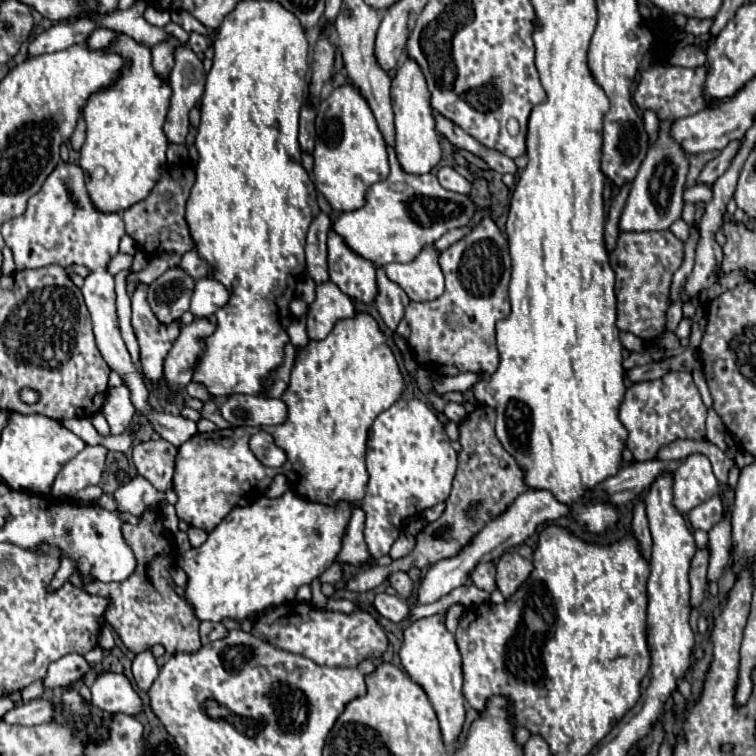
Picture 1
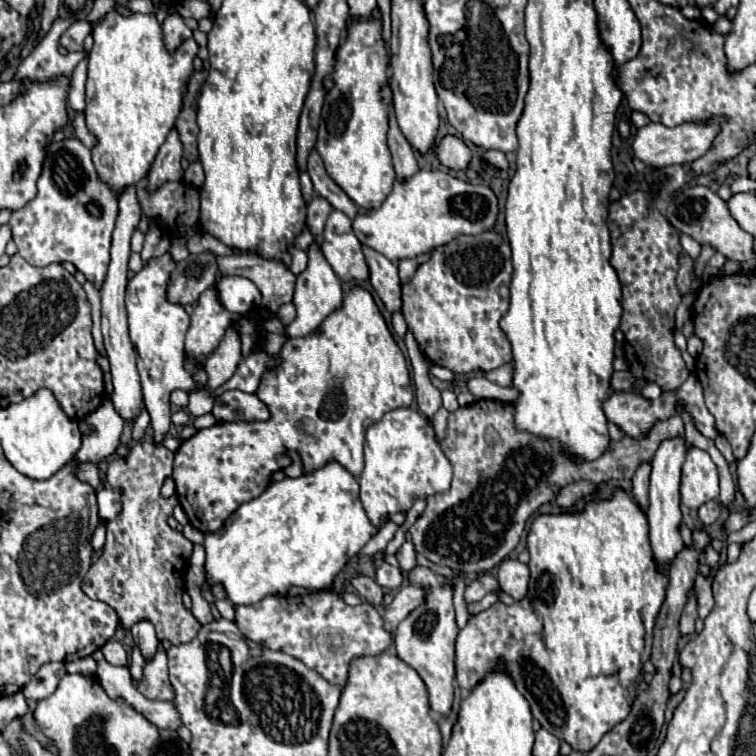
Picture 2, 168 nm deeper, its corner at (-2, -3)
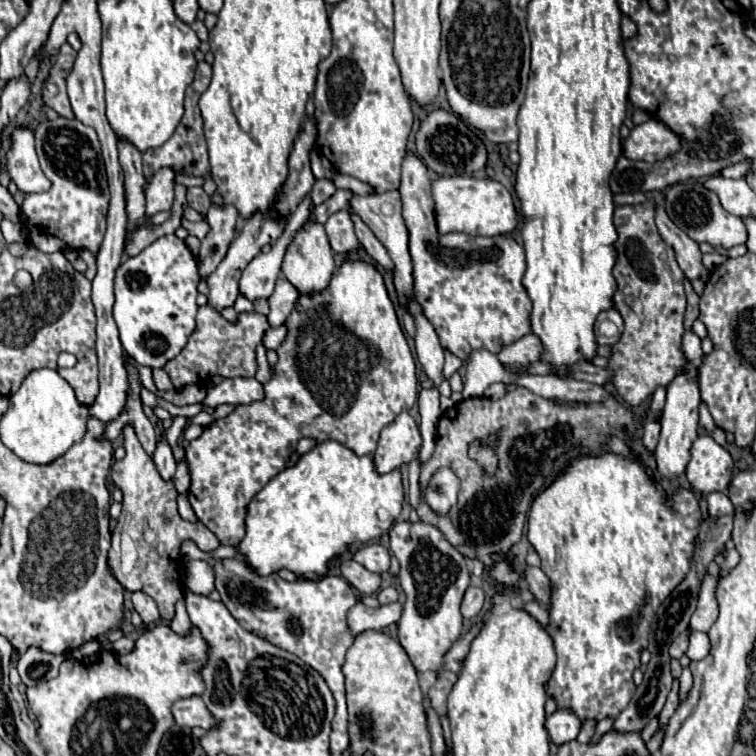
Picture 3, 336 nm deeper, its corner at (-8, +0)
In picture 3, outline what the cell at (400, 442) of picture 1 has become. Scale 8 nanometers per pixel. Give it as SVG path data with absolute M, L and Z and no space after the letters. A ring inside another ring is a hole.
M402 411L390 425L380 431L380 441L372 453L380 475L392 473L402 465L410 465L422 449L420 427L408 411Z

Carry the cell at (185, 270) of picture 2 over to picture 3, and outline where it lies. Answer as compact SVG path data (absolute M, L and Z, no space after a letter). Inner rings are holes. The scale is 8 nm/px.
M212 205L206 213L206 219L212 229L204 237L202 247L196 255L200 279L208 279L208 275L224 259L224 255L234 239L234 225L238 221L238 211L232 205L226 205L226 207Z

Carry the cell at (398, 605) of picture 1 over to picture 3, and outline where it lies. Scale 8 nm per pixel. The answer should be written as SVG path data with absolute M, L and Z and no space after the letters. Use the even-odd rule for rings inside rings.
M344 559L344 561L340 563L340 571L342 571L344 579L346 579L354 589L358 589L362 595L372 595L372 593L376 593L376 591L380 589L380 585L382 585L380 575L368 571L366 567L362 567L360 563L356 563L356 561L352 561L352 559Z

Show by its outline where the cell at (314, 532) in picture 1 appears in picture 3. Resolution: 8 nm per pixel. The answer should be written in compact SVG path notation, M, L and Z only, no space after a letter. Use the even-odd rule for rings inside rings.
M324 441L310 453L302 455L290 469L280 471L268 485L252 499L246 515L246 535L238 543L238 553L256 571L256 575L272 575L280 569L292 571L298 579L322 579L328 575L330 563L348 549L362 547L380 539L402 510L402 481L400 471L378 475L374 471L372 455L354 455L348 447L336 441Z

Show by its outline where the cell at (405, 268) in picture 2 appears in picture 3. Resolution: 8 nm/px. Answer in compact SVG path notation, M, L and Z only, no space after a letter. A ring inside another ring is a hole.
M422 389L418 395L418 407L420 407L420 433L422 433L422 451L420 451L420 465L428 461L428 457L434 451L436 445L436 423L440 421L442 409L440 409L440 393L436 389Z

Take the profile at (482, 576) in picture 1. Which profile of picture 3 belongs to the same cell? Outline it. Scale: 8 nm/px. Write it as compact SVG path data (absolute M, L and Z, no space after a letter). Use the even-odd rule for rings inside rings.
M474 585L468 587L466 593L464 593L464 599L462 599L462 617L464 617L466 621L468 621L468 619L474 619L474 617L482 611L484 599L486 599L484 589L474 587Z

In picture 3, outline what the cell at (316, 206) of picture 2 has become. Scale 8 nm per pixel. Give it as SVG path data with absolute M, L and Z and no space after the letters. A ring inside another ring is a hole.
M320 179L320 181L316 181L314 187L312 187L312 201L314 201L314 205L320 205L320 203L324 203L326 199L330 199L334 193L336 193L334 183L328 181L328 179Z

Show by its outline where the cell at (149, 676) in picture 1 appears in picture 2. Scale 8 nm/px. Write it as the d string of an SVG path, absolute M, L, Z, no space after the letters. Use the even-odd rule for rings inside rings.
M140 620L130 630L132 630L132 636L134 636L134 642L140 644L140 648L142 648L144 658L150 660L150 654L154 654L154 650L158 648L158 638L156 638L152 622L150 620Z

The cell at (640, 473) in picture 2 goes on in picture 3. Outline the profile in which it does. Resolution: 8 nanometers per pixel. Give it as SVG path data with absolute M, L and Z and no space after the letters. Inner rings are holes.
M648 421L646 427L644 427L644 439L642 439L646 451L654 453L656 443L658 443L658 433L660 433L660 423L658 421Z

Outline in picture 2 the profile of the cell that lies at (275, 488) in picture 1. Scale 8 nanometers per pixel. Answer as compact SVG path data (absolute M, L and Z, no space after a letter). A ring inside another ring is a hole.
M292 452L290 458L292 458L292 464L286 466L284 472L286 472L286 476L290 476L290 478L298 478L298 474L304 472L304 468L302 468L302 458L300 458L298 452Z

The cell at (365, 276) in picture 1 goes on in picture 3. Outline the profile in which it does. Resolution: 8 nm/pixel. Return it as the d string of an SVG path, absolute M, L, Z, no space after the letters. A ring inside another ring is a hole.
M342 209L334 215L330 215L324 229L326 229L326 235L330 239L330 247L334 253L352 253L352 251L362 249L360 241L356 239L354 223L352 223L348 209Z

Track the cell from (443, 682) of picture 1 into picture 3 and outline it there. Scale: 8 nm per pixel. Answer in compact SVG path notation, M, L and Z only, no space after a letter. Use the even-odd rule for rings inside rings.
M410 521L396 523L390 529L390 547L402 565L402 575L398 575L398 579L406 593L404 613L402 613L402 619L398 621L398 641L408 653L416 671L440 673L444 669L444 655L448 653L448 647L452 647L452 643L460 637L460 631L462 631L460 603L462 603L464 591L470 585L470 573L466 567L466 559L442 537L442 533L436 527L420 523L420 521L418 523L410 523Z

